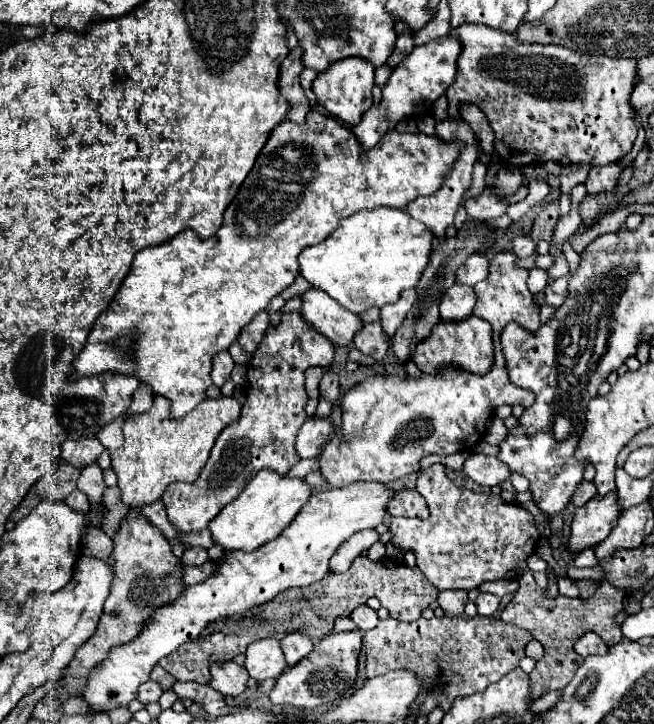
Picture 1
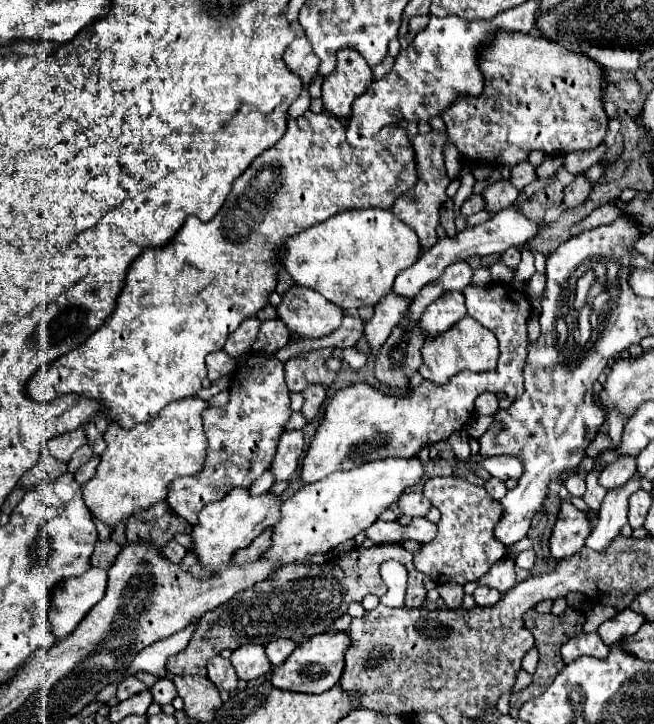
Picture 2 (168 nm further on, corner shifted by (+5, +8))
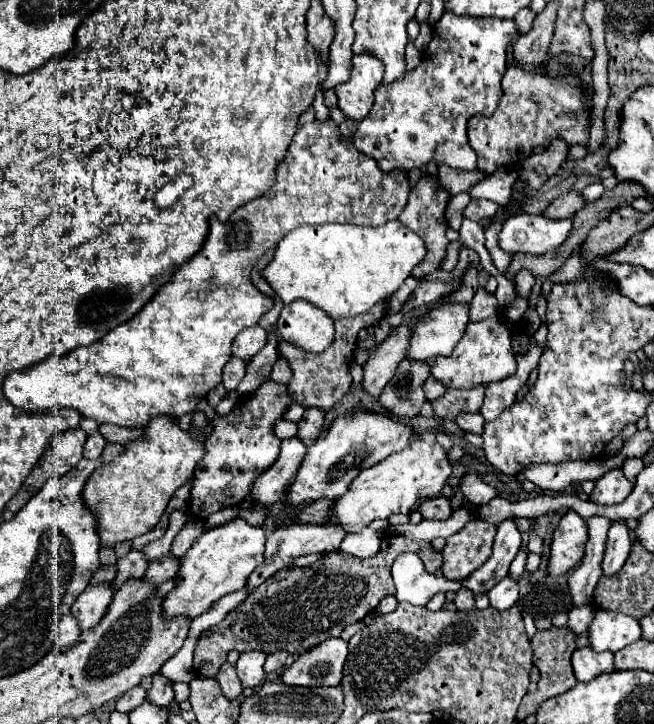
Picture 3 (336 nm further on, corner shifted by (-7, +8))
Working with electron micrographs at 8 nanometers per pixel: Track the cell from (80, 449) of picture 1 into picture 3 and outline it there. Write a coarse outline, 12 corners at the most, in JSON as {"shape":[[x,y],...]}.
{"shape":[[76,427],[53,437],[48,449],[74,467],[88,435]]}

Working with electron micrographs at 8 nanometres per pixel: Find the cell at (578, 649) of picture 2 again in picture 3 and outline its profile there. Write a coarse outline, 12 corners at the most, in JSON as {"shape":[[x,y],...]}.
{"shape":[[582,647],[572,655],[578,681],[614,671],[614,653],[592,653]]}

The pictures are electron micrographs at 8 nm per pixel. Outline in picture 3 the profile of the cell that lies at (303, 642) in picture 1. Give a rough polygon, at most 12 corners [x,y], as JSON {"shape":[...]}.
{"shape":[[270,653],[264,665],[266,673],[284,669],[290,653]]}

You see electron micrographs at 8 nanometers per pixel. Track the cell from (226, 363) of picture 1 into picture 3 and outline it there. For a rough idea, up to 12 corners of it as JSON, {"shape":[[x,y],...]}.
{"shape":[[238,357],[224,365],[222,383],[236,389],[246,373],[246,363]]}

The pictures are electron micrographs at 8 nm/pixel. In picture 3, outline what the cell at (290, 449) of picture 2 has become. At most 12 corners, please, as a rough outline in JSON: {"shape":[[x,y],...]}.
{"shape":[[284,439],[280,457],[252,485],[252,499],[272,505],[296,479],[308,447]]}

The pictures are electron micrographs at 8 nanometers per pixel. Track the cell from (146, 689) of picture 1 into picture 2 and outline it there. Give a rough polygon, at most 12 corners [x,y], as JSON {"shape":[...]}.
{"shape":[[124,677],[116,687],[118,701],[124,701],[146,685],[136,677]]}

